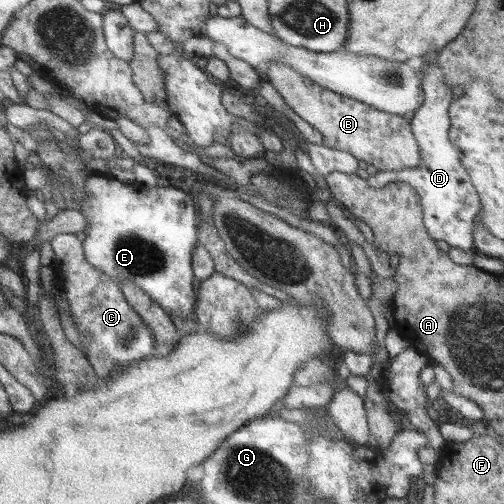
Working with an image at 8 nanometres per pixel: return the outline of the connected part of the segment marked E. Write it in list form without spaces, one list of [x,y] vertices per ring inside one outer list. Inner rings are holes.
[[[90,174],[87,179],[86,184],[86,198],[84,202],[77,207],[78,210],[88,219],[88,228],[84,230],[85,240],[83,241],[84,255],[87,256],[88,263],[92,263],[96,269],[106,273],[108,277],[112,277],[112,281],[120,284],[120,281],[124,279],[134,282],[134,285],[144,289],[147,295],[150,295],[156,303],[164,309],[168,314],[173,313],[178,317],[190,318],[188,314],[192,312],[194,308],[194,302],[196,302],[196,292],[194,292],[194,264],[192,264],[192,252],[195,252],[196,244],[198,244],[198,234],[197,225],[198,217],[196,212],[198,211],[198,204],[195,203],[192,198],[182,189],[178,189],[172,185],[168,187],[146,187],[146,185],[141,183],[141,180],[136,180],[135,182],[124,183],[118,182],[118,179],[112,178],[102,178],[102,175]]]

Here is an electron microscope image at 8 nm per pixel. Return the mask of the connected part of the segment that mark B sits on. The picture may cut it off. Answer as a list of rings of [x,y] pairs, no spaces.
[[[266,64],[266,80],[281,94],[285,103],[316,128],[324,138],[323,144],[338,149],[373,164],[379,171],[408,171],[423,162],[420,144],[411,129],[411,124],[402,116],[382,112],[372,105],[342,96],[332,89],[324,88],[306,76],[292,70],[286,64]]]

